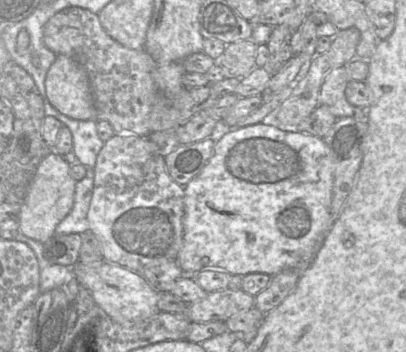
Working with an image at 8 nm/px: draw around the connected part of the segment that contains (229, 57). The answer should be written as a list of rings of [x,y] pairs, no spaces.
[[[251,39],[227,44],[222,56],[215,60],[222,68],[224,77],[242,78],[257,67],[255,60],[259,45]]]

